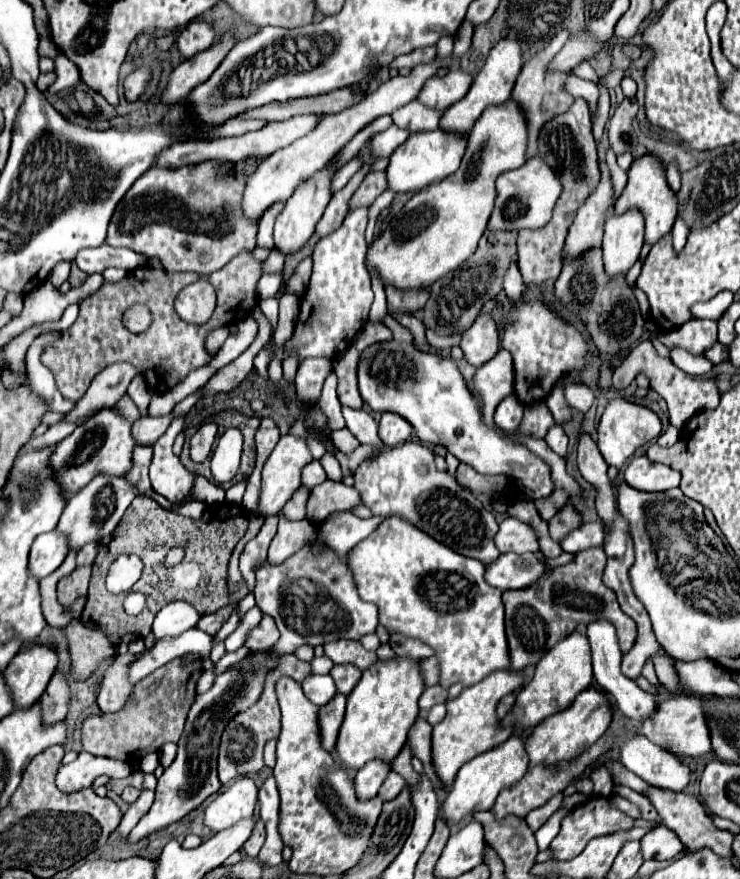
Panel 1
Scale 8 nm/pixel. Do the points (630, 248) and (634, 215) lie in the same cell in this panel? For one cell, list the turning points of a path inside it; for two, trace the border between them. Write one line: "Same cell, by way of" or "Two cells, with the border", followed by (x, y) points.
Same cell, by way of (625, 232)

